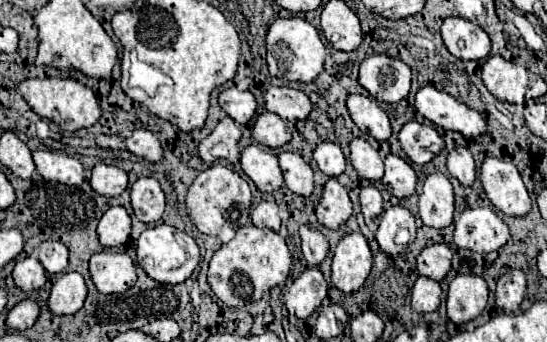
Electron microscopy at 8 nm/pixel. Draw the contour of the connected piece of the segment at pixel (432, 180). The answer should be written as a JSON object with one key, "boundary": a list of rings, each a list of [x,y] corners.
{"boundary":[[[433,171],[419,195],[419,217],[425,225],[443,229],[453,221],[453,185],[441,171]]]}

